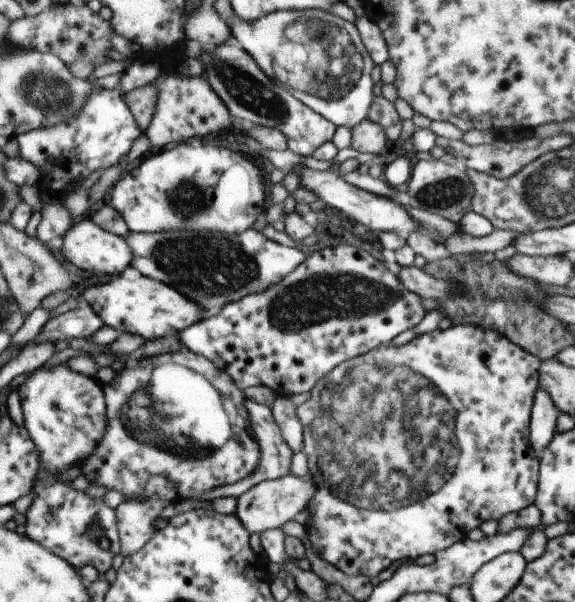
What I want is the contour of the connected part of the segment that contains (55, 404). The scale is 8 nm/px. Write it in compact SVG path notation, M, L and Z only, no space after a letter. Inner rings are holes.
M63 362L55 368L41 368L29 375L27 380L17 388L21 397L21 407L23 410L23 424L27 426L31 440L35 442L39 450L39 476L37 484L33 486L33 492L37 494L32 505L26 512L26 536L37 540L39 544L47 547L53 554L64 558L71 566L83 568L87 564L92 565L98 572L105 574L113 566L113 558L121 553L122 542L120 541L120 530L118 526L118 513L116 509L109 508L103 500L91 498L87 492L77 491L70 482L59 480L63 472L67 472L73 466L82 464L103 441L109 422L107 420L107 401L105 398L104 385L94 376L86 376L79 372L74 372L69 368L67 362ZM99 524L103 528L103 534L111 542L109 547L105 547L99 540L91 536L91 526Z

